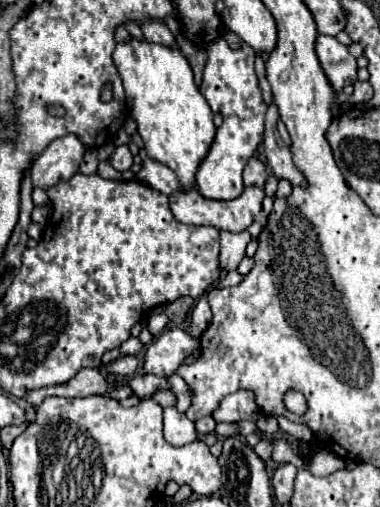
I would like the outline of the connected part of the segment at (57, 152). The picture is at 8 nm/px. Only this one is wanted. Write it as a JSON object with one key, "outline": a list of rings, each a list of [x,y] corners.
{"outline":[[[74,135],[54,139],[32,165],[32,185],[48,189],[60,181],[70,181],[78,173],[84,151],[84,145]]]}

